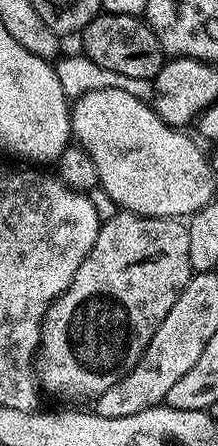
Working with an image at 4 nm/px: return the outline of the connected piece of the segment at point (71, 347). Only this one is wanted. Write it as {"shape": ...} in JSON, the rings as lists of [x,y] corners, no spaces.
{"shape":[[[119,210],[111,219],[104,221],[100,225],[99,235],[89,252],[89,256],[85,256],[85,260],[81,260],[81,268],[77,268],[69,288],[65,288],[63,295],[53,300],[53,304],[43,317],[43,326],[39,337],[39,352],[35,359],[35,372],[40,387],[46,393],[48,390],[49,393],[60,394],[63,398],[88,398],[88,400],[98,398],[101,392],[105,392],[105,388],[113,388],[113,384],[117,384],[122,380],[137,364],[137,360],[141,360],[149,340],[153,338],[153,332],[159,327],[161,320],[165,320],[169,308],[173,308],[173,304],[177,300],[177,296],[181,296],[185,284],[189,284],[192,273],[189,264],[189,232],[187,231],[186,221],[178,218],[141,216],[128,210]]]}

